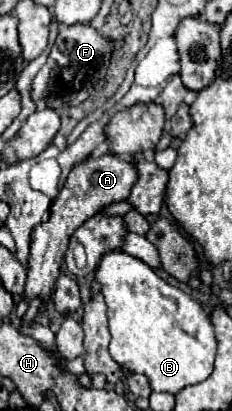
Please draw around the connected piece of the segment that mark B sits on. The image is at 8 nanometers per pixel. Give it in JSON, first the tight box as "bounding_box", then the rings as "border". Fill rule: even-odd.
{"bounding_box":[96,250,216,394],"border":[[[112,250],[102,256],[100,266],[96,270],[96,282],[100,284],[100,290],[108,304],[108,320],[112,334],[110,356],[126,372],[146,374],[150,378],[150,386],[154,392],[170,392],[170,394],[176,394],[184,386],[198,384],[212,374],[216,356],[214,326],[204,308],[198,302],[194,302],[188,294],[184,294],[180,288],[170,286],[168,282],[158,278],[146,262],[122,250]]]}

